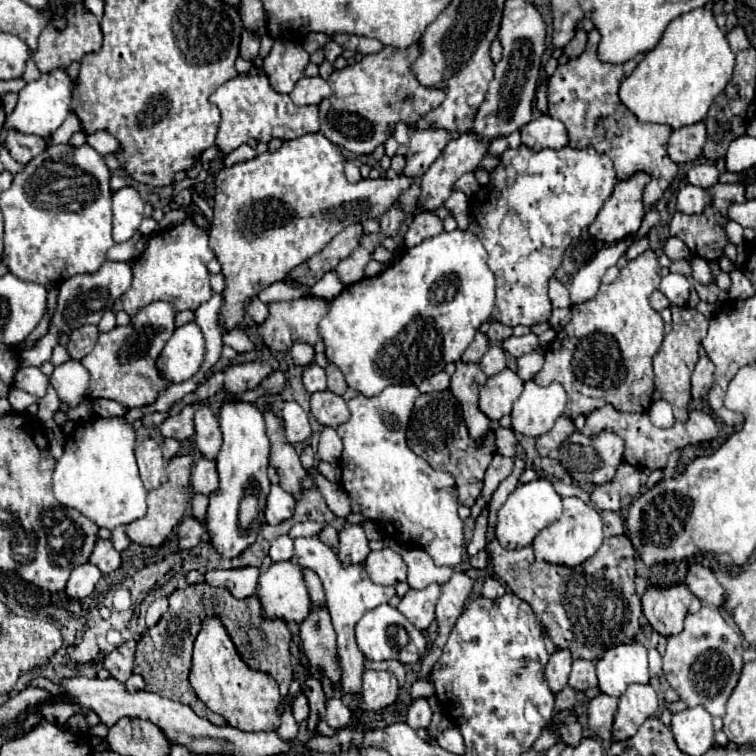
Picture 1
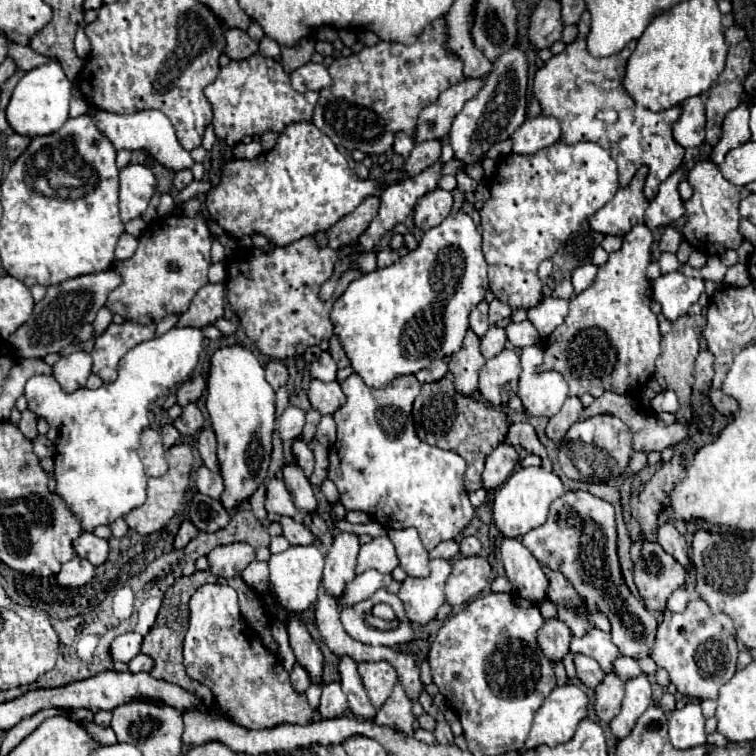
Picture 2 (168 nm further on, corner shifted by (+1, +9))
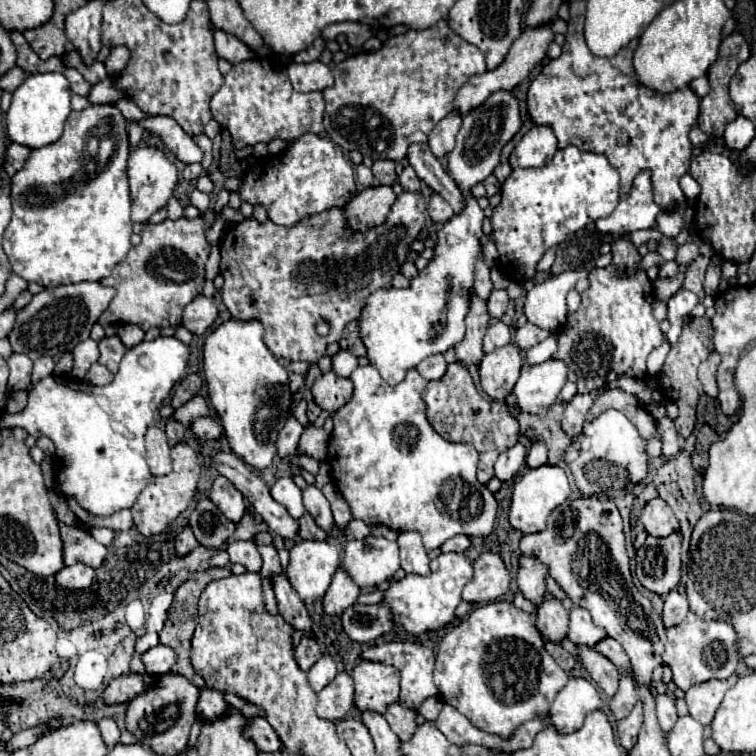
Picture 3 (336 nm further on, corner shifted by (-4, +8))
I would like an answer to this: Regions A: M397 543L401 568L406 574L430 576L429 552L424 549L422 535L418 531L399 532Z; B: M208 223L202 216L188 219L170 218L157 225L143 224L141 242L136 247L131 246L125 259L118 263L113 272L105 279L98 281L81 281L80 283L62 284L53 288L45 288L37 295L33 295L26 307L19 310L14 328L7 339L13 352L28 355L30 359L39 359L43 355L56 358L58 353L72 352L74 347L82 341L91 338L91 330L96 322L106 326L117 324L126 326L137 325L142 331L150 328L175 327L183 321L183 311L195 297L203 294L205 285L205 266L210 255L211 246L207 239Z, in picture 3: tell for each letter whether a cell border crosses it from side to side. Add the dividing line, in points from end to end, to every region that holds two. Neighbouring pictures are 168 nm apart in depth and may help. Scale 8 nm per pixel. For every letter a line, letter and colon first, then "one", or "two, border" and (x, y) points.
A: one
B: two, border (98, 282), (112, 285), (115, 289), (113, 296), (99, 316), (99, 321)

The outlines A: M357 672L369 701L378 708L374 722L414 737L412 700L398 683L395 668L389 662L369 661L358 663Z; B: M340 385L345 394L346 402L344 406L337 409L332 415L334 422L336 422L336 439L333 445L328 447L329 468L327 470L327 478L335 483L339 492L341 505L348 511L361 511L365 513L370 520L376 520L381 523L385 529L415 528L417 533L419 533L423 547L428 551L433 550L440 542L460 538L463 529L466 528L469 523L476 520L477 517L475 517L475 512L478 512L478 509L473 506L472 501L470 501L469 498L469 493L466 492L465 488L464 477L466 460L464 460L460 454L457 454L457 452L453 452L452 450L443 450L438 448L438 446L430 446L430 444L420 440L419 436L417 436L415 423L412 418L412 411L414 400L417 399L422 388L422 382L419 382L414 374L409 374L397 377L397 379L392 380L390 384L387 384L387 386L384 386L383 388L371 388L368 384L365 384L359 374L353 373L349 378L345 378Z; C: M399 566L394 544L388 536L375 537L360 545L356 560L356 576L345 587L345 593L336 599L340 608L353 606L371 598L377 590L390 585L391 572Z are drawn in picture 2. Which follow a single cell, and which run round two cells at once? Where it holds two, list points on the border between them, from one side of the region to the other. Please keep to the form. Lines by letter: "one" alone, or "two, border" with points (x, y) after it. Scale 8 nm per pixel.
A: two, border (397, 682), (393, 687), (393, 691), (378, 709)
B: one
C: two, border (390, 574), (370, 568), (356, 575)

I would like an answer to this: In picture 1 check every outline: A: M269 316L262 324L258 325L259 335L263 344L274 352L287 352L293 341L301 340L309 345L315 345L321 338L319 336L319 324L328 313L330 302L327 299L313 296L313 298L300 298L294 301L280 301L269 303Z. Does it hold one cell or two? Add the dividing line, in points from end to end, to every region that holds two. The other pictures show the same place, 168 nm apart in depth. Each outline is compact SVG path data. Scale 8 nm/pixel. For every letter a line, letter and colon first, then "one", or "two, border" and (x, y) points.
A: one

